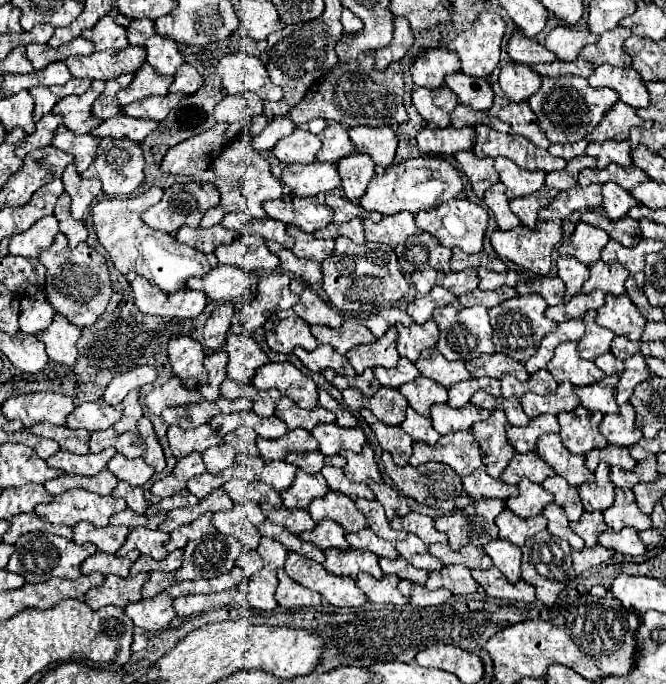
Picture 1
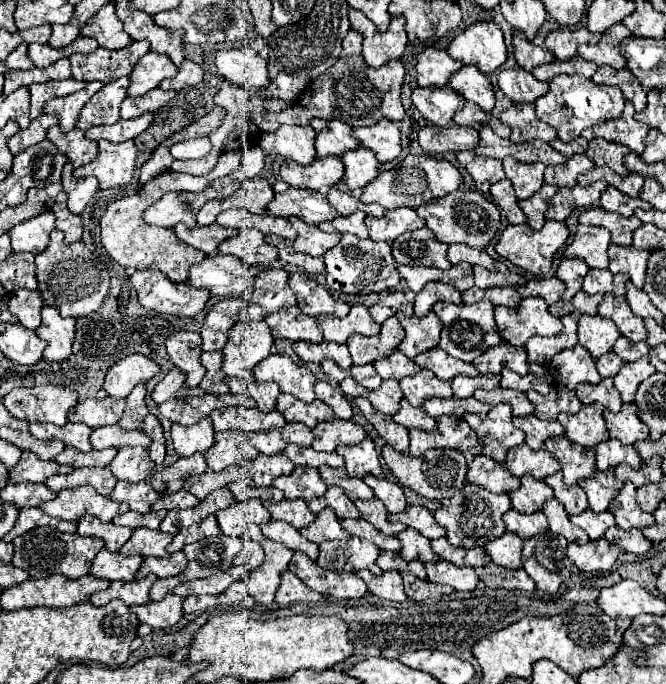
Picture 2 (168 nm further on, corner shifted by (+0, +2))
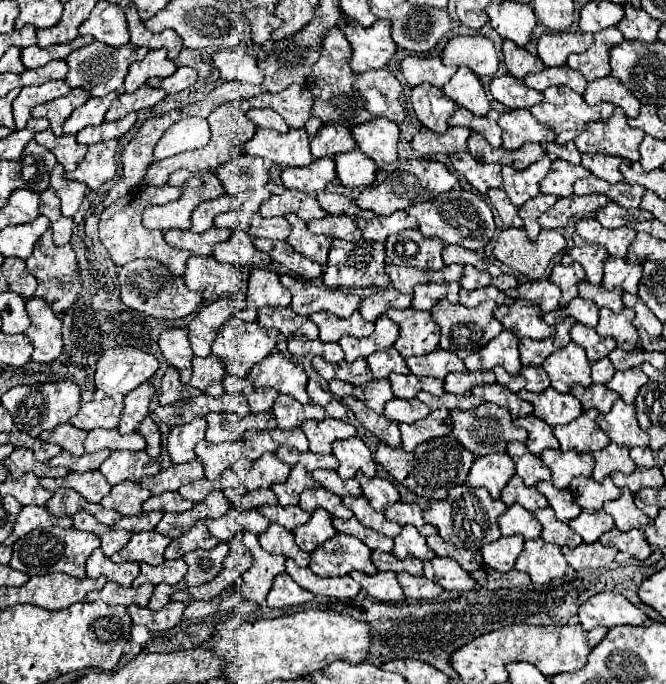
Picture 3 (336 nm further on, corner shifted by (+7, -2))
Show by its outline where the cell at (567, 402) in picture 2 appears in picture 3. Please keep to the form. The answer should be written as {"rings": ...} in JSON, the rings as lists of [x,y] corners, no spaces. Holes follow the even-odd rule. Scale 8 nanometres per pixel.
{"rings":[[[547,388],[541,394],[521,390],[521,392],[517,392],[517,396],[523,398],[523,400],[529,400],[535,408],[533,414],[537,418],[545,420],[549,426],[569,424],[571,420],[575,420],[583,412],[583,406],[581,406],[581,402],[577,402],[575,396],[559,394],[553,388]]]}

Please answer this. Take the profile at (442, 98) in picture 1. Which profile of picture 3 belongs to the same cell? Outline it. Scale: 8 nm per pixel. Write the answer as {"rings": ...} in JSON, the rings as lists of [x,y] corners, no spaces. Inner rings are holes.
{"rings":[[[419,84],[417,88],[413,88],[411,104],[421,124],[439,134],[449,128],[447,118],[453,116],[453,112],[457,110],[457,104],[447,98],[441,88],[435,88],[431,84]]]}

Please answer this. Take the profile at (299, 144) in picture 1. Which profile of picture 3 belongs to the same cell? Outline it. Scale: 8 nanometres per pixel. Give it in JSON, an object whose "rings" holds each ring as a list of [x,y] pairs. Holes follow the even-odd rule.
{"rings":[[[259,128],[255,136],[245,144],[247,154],[261,156],[269,162],[285,166],[309,166],[313,162],[309,150],[309,136],[303,128],[291,128],[287,134],[279,134],[269,128]]]}

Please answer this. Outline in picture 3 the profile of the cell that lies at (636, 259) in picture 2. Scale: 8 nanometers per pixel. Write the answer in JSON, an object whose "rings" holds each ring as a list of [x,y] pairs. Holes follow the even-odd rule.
{"rings":[[[609,256],[605,260],[605,274],[603,274],[603,286],[607,290],[621,288],[629,294],[637,294],[637,286],[641,280],[641,266],[629,262],[627,258],[615,258]]]}

